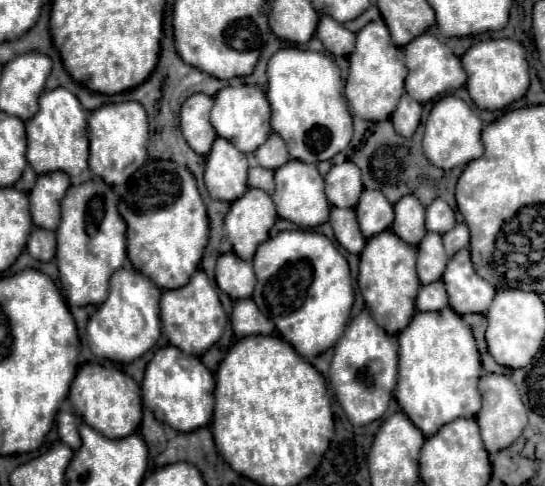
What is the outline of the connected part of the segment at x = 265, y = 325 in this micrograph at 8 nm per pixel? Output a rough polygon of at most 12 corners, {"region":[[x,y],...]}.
{"region":[[239,299],[233,305],[235,337],[271,335],[273,321],[253,303]]}

